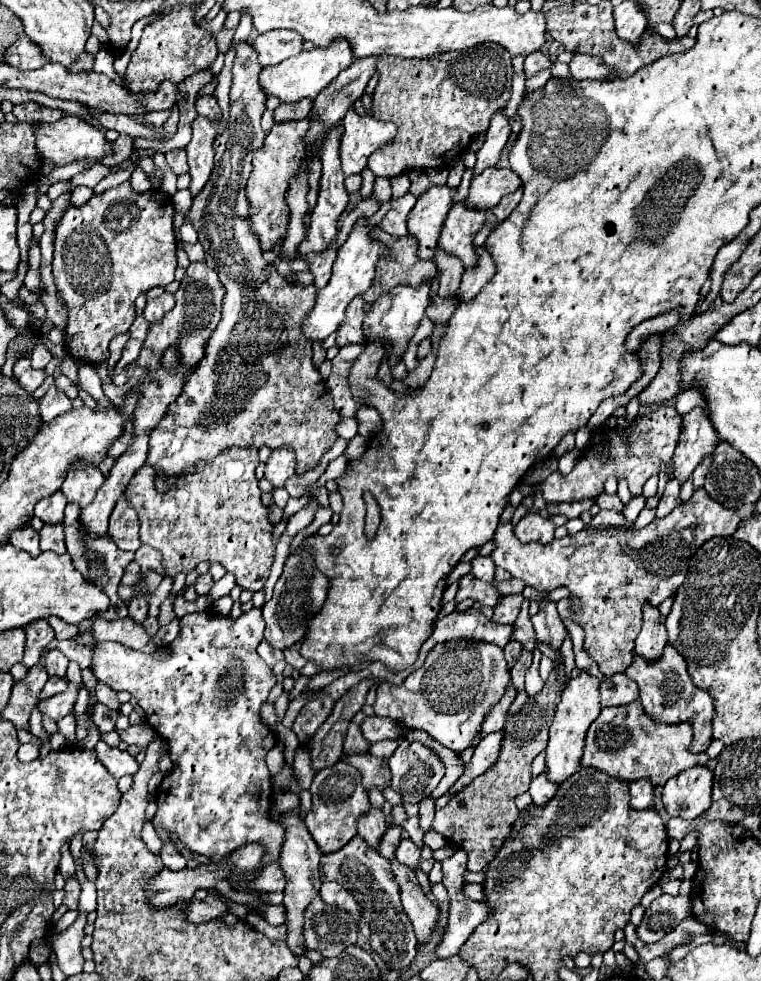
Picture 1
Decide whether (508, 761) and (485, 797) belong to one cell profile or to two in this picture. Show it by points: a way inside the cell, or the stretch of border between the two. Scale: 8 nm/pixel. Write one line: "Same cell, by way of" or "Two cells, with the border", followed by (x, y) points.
Same cell, by way of (508, 784)

